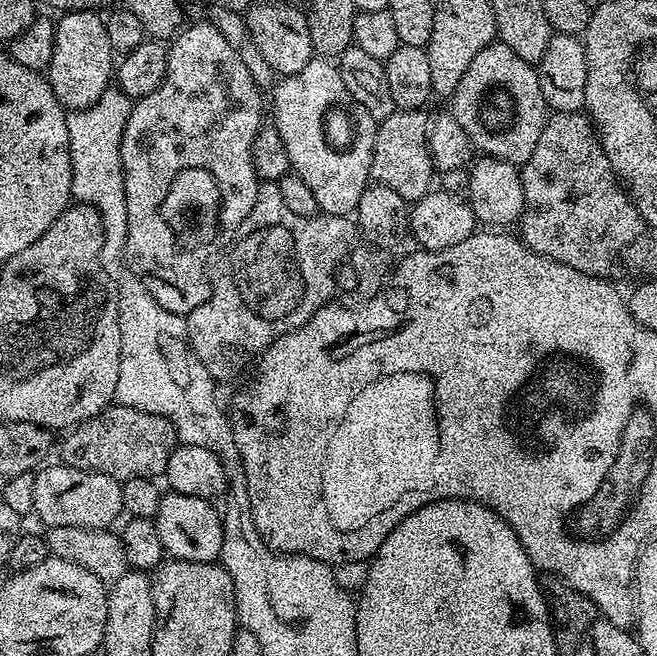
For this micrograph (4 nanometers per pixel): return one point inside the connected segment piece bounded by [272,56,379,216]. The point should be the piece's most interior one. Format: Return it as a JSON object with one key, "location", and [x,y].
{"location":[338,178]}

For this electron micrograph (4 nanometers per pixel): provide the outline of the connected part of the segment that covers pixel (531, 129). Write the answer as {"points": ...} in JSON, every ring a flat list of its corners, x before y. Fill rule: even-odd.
{"points":[[493,42,486,45,470,62,466,74,462,74,462,82,458,82,458,90,450,98,450,111,458,126,466,130,477,153,493,156,511,164,522,166,534,154,534,146,538,146,538,138,542,135,546,119,546,105,542,98,542,90,538,82,538,71,533,65,527,64,510,46]]}

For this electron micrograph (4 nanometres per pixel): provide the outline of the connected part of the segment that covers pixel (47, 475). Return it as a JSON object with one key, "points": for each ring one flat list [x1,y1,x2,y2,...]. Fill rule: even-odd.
{"points":[[59,462,50,464,41,467,35,473,36,481,34,482,32,512,44,523,44,526,48,528,54,526,108,528,116,519,117,521,121,519,124,512,121,481,90,470,74,470]]}

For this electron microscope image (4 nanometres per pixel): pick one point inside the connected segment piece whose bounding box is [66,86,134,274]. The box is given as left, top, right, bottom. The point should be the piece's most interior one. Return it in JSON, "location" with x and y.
{"location":[94,134]}

